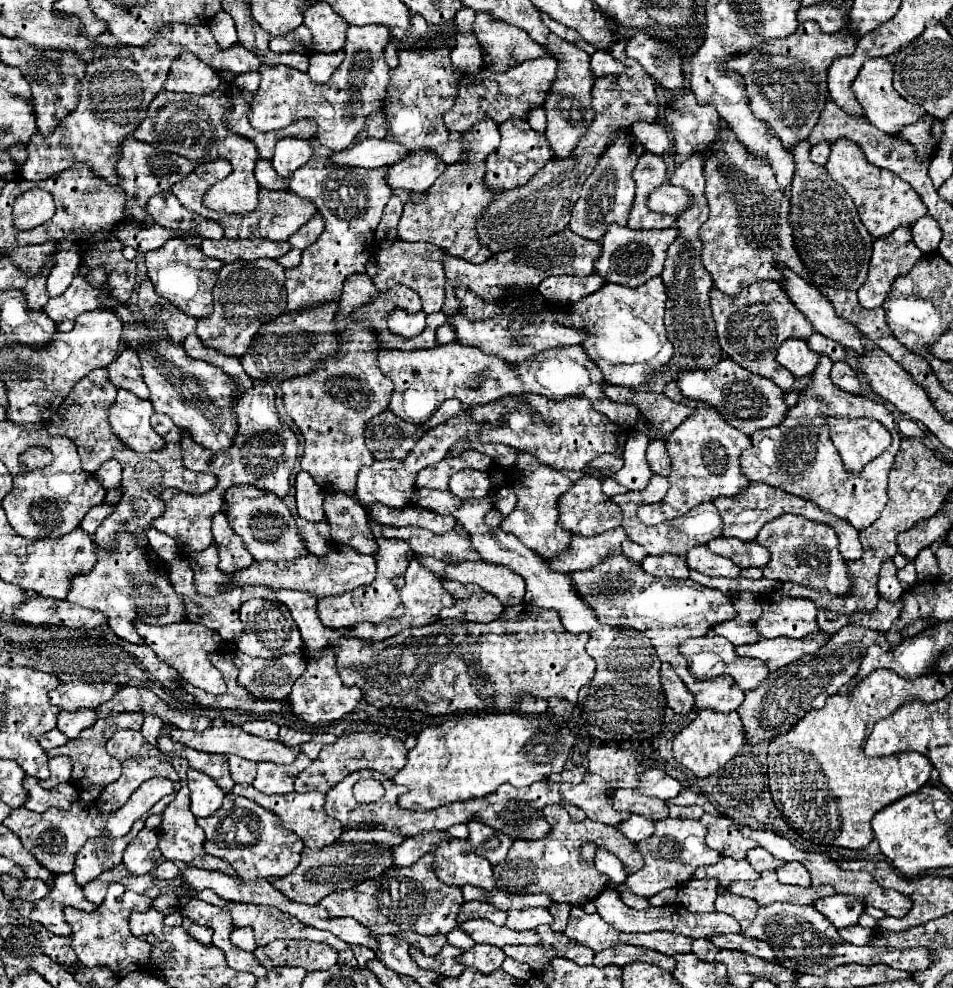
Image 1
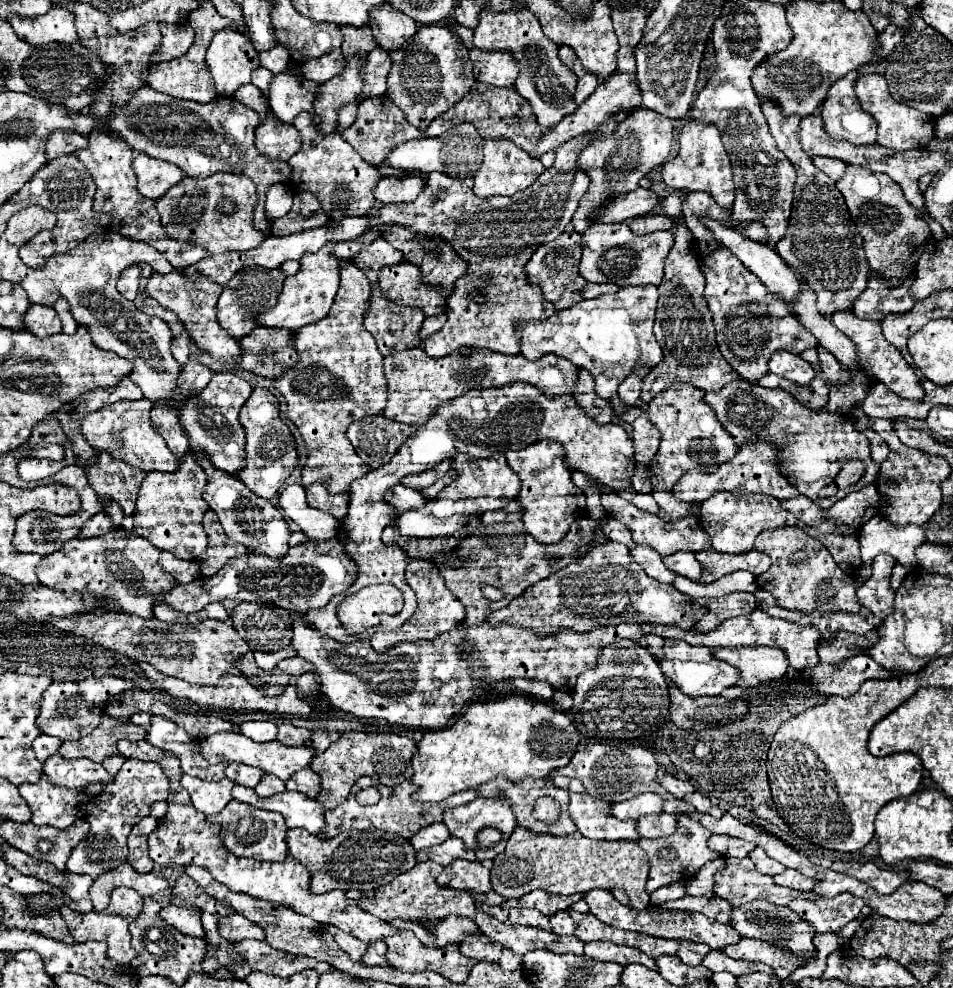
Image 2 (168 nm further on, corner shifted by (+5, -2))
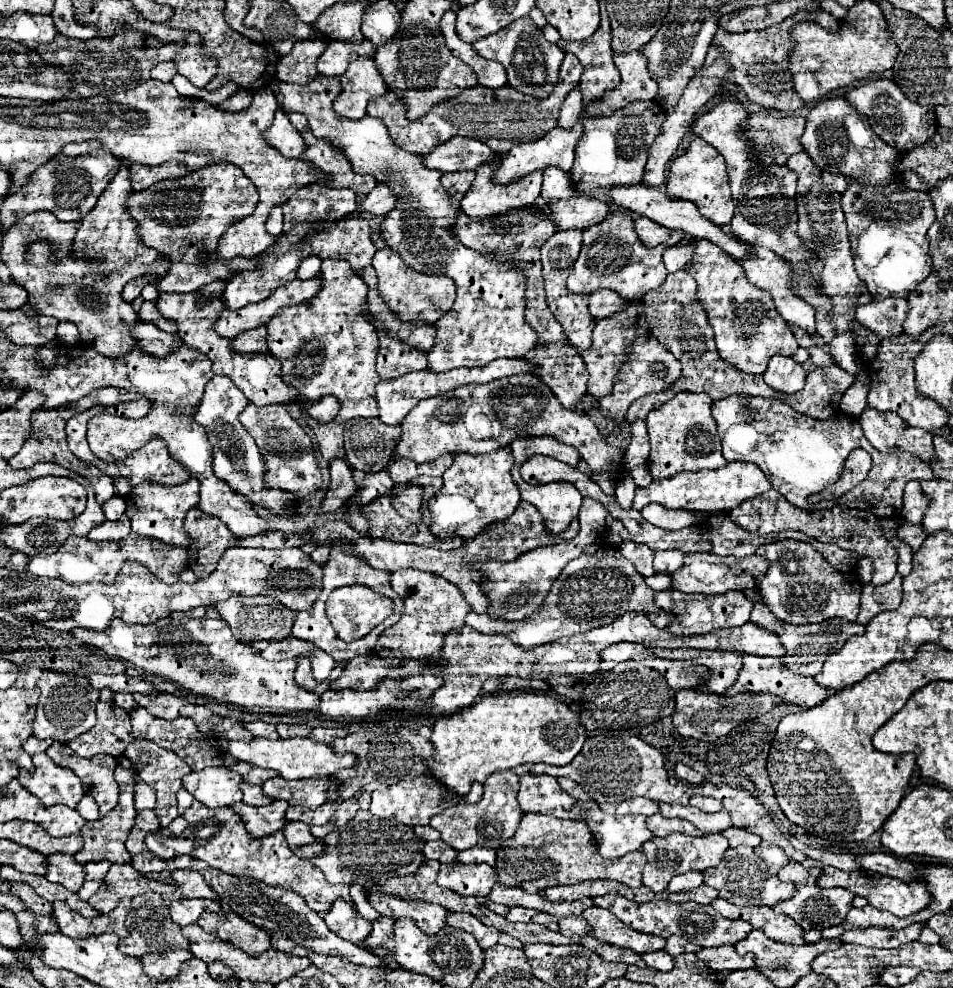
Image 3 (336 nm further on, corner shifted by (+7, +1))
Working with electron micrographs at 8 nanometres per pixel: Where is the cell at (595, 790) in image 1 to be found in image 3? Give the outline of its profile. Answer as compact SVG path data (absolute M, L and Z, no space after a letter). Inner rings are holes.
M578 803L574 811L582 815L582 821L600 841L600 853L606 859L618 859L630 851L640 851L646 841L654 839L654 833L646 827L644 815L612 817L596 803Z

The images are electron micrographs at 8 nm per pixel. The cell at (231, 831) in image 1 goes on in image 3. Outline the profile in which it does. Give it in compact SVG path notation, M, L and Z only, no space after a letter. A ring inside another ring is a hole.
M272 801L266 807L252 807L246 803L234 803L232 809L244 819L246 829L252 837L268 837L286 825L286 801Z

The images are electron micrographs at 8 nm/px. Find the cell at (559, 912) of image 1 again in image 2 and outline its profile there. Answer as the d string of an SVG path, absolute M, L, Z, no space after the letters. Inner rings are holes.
M568 912L552 914L550 926L552 926L552 932L556 932L556 934L572 934L574 928L576 928L576 924L574 924L574 920L568 916Z

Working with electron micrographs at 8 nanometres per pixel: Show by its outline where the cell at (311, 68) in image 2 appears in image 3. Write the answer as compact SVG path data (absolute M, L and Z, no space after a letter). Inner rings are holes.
M332 41L328 43L328 49L324 51L324 55L318 59L316 67L320 71L320 75L344 75L346 67L358 59L360 55L366 57L374 57L376 47L370 41L362 41L362 43L346 43L346 41Z

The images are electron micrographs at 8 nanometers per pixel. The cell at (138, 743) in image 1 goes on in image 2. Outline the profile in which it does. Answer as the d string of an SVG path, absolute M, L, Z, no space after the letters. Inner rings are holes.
M120 740L118 752L124 758L159 762L166 775L170 776L172 798L168 802L168 812L160 820L158 828L148 836L150 858L156 864L160 864L160 866L188 866L188 864L202 866L214 876L214 880L218 880L220 884L226 884L234 892L244 892L244 894L250 894L260 900L270 900L270 902L276 902L282 906L292 906L292 910L296 910L298 914L306 914L308 918L314 918L320 924L334 924L336 928L356 936L358 940L362 940L366 944L386 940L388 936L392 936L396 932L396 928L392 924L382 922L382 920L374 918L372 914L366 914L364 910L360 910L356 906L356 902L352 902L352 900L348 902L346 892L342 892L342 890L334 890L334 892L330 892L330 896L310 894L310 890L308 890L310 872L300 862L296 862L292 856L288 856L284 862L258 862L258 860L236 858L236 856L228 854L224 844L218 838L218 826L208 824L206 818L202 818L202 814L194 810L194 806L188 798L188 792L180 786L182 768L180 768L180 761L175 756L168 756L164 750L154 748L146 740L140 740L140 742Z

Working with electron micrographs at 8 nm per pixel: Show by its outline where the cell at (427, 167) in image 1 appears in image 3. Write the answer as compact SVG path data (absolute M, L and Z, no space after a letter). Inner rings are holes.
M378 183L360 203L358 211L360 213L372 213L372 215L378 215L378 217L384 217L386 213L390 213L396 205L396 197L392 195L392 191L384 185L384 183Z

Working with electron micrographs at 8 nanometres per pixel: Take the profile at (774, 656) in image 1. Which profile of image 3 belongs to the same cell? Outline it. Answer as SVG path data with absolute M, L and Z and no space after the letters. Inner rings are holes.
M652 649L654 655L660 659L680 659L680 661L690 661L694 665L706 667L710 671L706 683L706 691L722 695L736 679L740 665L742 665L742 655L740 653L726 653L726 651L704 651L704 649Z

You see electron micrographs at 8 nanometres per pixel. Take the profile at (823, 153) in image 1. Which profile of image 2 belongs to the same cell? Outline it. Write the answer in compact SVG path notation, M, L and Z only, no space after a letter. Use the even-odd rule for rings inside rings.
M814 156L812 162L814 162L814 164L816 164L824 174L828 174L832 180L838 180L838 178L844 174L844 170L846 170L846 164L844 164L842 160L838 160L838 158Z

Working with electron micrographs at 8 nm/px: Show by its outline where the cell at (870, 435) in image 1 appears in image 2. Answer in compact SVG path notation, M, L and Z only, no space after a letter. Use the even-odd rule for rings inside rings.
M746 380L730 382L718 392L706 392L704 402L712 406L720 424L736 438L738 446L744 444L746 440L772 436L772 442L776 442L776 446L782 448L780 470L784 472L784 476L796 486L800 494L804 494L813 502L819 501L816 504L822 509L830 508L838 498L834 496L833 503L832 498L825 498L825 505L820 505L823 503L819 496L820 490L836 478L836 474L842 470L842 466L848 460L860 460L866 466L866 470L857 484L841 492L841 499L856 488L862 488L864 484L878 480L880 466L872 464L868 438L862 432L858 432L842 414L830 414L830 412L818 414L814 410L808 410L806 406L800 406L800 402L794 402L792 394L780 388L768 390L760 384L752 384Z

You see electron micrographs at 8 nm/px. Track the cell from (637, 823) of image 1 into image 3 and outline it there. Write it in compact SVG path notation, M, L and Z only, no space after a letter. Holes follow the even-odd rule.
M660 813L648 817L648 829L650 829L656 837L666 837L666 835L670 835L670 833L686 833L686 835L694 835L694 837L698 837L698 835L708 835L708 833L696 829L694 825L690 825L690 823L684 821L684 819L666 819L666 817L662 817Z

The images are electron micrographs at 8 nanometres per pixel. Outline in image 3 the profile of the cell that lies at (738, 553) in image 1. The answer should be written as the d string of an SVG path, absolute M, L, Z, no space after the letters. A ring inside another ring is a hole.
M690 553L684 557L684 565L674 571L672 589L682 593L702 593L702 595L724 595L726 591L746 591L756 589L762 581L762 575L768 571L768 563L760 555L750 555L746 559L730 559L714 553Z

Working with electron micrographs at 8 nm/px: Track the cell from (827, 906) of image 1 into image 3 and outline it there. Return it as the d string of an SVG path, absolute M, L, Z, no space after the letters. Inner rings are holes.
M816 883L796 885L796 895L774 905L776 913L792 917L804 931L840 925L852 909L854 895L846 889L824 889Z

